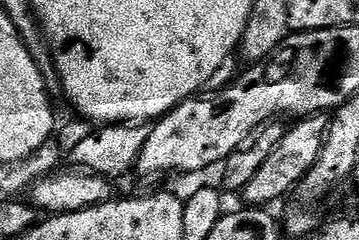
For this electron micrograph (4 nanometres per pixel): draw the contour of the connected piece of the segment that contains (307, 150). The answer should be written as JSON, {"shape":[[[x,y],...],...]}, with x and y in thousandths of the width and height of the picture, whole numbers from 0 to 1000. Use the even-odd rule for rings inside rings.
{"shape":[[[905,475],[880,483],[841,483],[825,508],[808,513],[794,538],[788,592],[755,625],[755,642],[721,692],[710,742],[688,758],[677,792],[682,850],[710,867],[760,858],[769,833],[783,833],[794,813],[813,804],[836,771],[838,750],[866,708],[866,692],[889,650],[889,625],[900,608],[908,558],[916,554],[919,488]]]}

